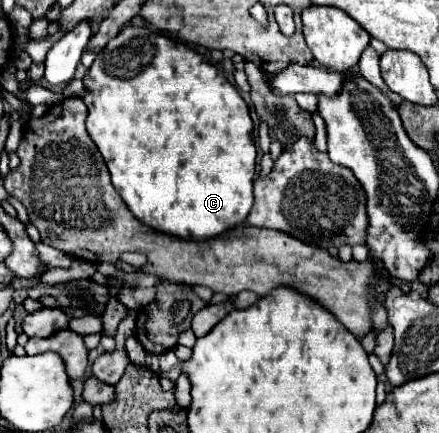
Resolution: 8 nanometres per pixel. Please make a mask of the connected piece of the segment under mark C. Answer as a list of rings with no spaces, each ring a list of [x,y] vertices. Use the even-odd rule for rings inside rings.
[[[125,25],[117,33],[117,37],[113,37],[105,45],[105,49],[101,53],[97,53],[91,69],[83,77],[83,85],[85,85],[83,101],[89,109],[87,131],[109,167],[113,187],[119,191],[119,195],[123,197],[123,201],[127,203],[127,207],[133,211],[133,215],[139,221],[143,221],[151,229],[159,229],[161,233],[169,233],[169,235],[175,235],[181,239],[191,239],[191,241],[205,241],[205,239],[217,237],[223,231],[245,221],[245,217],[253,205],[253,175],[255,175],[255,157],[257,157],[257,149],[255,149],[255,141],[253,141],[253,121],[249,117],[249,109],[247,109],[243,97],[225,79],[225,75],[215,65],[209,63],[209,59],[205,55],[191,49],[187,43],[175,41],[155,29]]]

